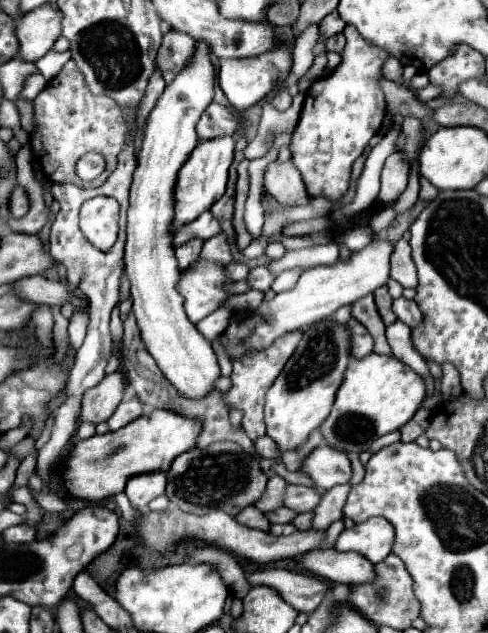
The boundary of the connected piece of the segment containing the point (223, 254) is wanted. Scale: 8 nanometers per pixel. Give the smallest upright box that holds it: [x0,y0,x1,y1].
[200,232,232,262]

